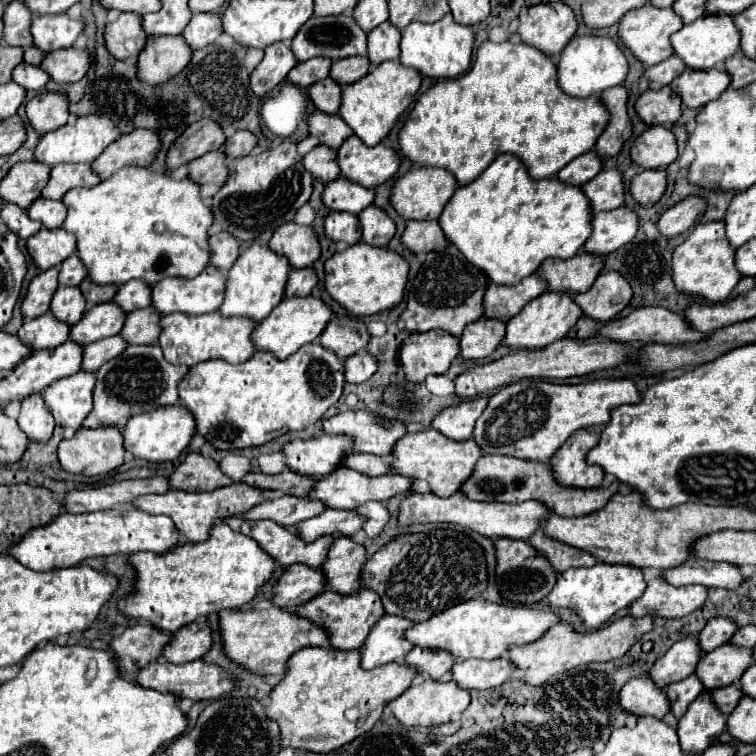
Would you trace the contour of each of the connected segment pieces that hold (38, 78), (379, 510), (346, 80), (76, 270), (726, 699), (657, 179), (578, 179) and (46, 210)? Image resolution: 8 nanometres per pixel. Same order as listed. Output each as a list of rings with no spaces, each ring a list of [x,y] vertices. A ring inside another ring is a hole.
[[[21,63],[17,65],[17,69],[13,71],[13,81],[23,85],[25,89],[43,89],[49,81],[49,73],[41,69],[41,65],[29,65],[29,63]]]
[[[369,501],[365,505],[359,505],[355,509],[355,513],[365,517],[363,531],[367,533],[367,537],[377,537],[381,533],[381,529],[385,527],[385,523],[389,521],[389,513],[387,513],[385,505],[377,503],[377,501]]]
[[[345,57],[345,61],[335,61],[331,67],[331,79],[339,85],[351,85],[367,75],[371,63],[367,57]]]
[[[73,253],[69,259],[65,259],[65,261],[61,263],[59,285],[77,287],[85,277],[87,277],[87,269],[85,269],[83,261],[79,259],[79,255],[75,255],[75,253]]]
[[[729,685],[729,687],[721,687],[721,689],[713,691],[713,701],[717,707],[721,707],[721,713],[725,713],[725,715],[729,715],[737,707],[741,697],[743,697],[743,693],[737,685]]]
[[[647,169],[633,177],[631,193],[639,205],[655,205],[667,189],[667,171],[665,169]]]
[[[589,151],[577,159],[573,159],[569,165],[565,165],[557,177],[567,185],[583,185],[589,179],[593,179],[603,169],[603,159],[597,155],[597,151]]]
[[[39,197],[29,209],[27,209],[29,217],[33,217],[35,221],[41,221],[47,229],[53,227],[61,227],[65,217],[67,217],[67,207],[63,201],[53,201],[53,199],[43,199]]]

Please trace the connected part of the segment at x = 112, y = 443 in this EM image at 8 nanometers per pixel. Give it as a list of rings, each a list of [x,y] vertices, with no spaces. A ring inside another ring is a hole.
[[[97,427],[97,429],[79,429],[71,439],[59,443],[59,463],[69,473],[81,475],[101,475],[123,465],[123,433],[117,427]]]

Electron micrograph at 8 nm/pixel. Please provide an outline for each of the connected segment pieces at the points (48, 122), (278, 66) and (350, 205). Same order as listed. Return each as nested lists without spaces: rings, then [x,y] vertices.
[[[41,93],[27,101],[27,117],[35,131],[49,133],[59,129],[69,119],[69,101],[65,93]]]
[[[289,43],[269,45],[265,49],[263,61],[251,73],[251,89],[257,97],[267,97],[271,89],[275,89],[281,81],[285,81],[287,73],[297,65],[297,59],[289,47]]]
[[[337,177],[335,181],[325,185],[323,203],[333,211],[347,211],[359,215],[365,207],[369,207],[375,199],[373,189],[365,189],[359,183],[349,181],[347,177]]]

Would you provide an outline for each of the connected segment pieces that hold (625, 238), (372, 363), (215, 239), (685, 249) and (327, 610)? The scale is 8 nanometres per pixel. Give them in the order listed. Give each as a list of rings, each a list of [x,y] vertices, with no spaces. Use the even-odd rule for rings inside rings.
[[[619,207],[605,213],[595,213],[593,233],[585,243],[585,249],[595,255],[609,255],[619,247],[633,241],[637,233],[637,213],[627,207]]]
[[[361,351],[345,361],[345,379],[349,383],[365,383],[377,371],[377,357]]]
[[[219,233],[219,235],[211,235],[209,245],[213,247],[211,265],[227,273],[239,257],[239,241],[231,233]]]
[[[725,221],[697,225],[695,231],[673,253],[673,281],[681,291],[703,295],[713,303],[721,303],[729,297],[739,279],[741,273],[735,267],[735,249],[725,235]]]
[[[365,589],[361,593],[349,595],[349,597],[341,597],[339,593],[321,593],[317,597],[313,597],[307,605],[301,605],[295,609],[295,615],[313,621],[315,625],[319,625],[321,629],[325,629],[329,645],[333,649],[339,651],[351,651],[351,649],[359,649],[369,633],[369,629],[377,623],[377,619],[381,619],[381,615],[385,615],[381,599],[377,597],[377,593]]]

